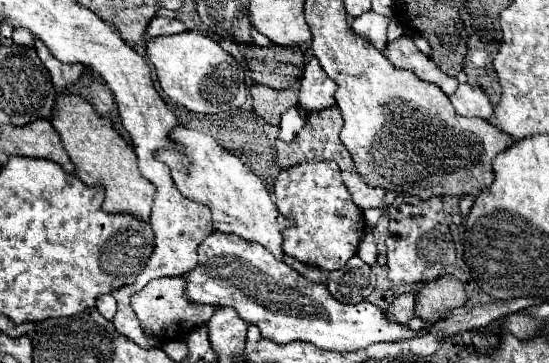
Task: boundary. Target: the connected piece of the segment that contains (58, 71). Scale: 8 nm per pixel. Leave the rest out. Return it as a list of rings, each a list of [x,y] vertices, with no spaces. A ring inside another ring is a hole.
[[[36,40],[36,52],[38,52],[42,64],[48,68],[50,78],[52,78],[52,84],[54,84],[54,88],[56,88],[58,94],[64,94],[70,84],[76,84],[76,82],[80,80],[80,76],[82,76],[82,66],[58,62],[58,60],[46,50],[46,46],[42,46],[42,42],[38,42],[38,40]]]

